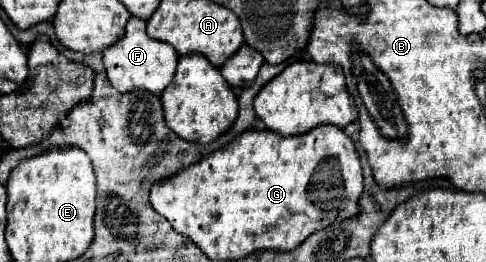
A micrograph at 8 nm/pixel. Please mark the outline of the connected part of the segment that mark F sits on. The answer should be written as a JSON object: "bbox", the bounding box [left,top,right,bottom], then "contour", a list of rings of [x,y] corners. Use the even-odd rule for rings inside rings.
{"bbox":[103,18,179,96],"contour":[[[131,18],[127,22],[125,36],[111,48],[103,52],[103,64],[107,70],[107,78],[121,94],[127,94],[131,90],[147,90],[155,96],[161,96],[161,92],[171,84],[171,78],[175,76],[179,54],[175,54],[173,46],[167,46],[167,42],[159,42],[147,36],[145,22],[139,18]]]}

